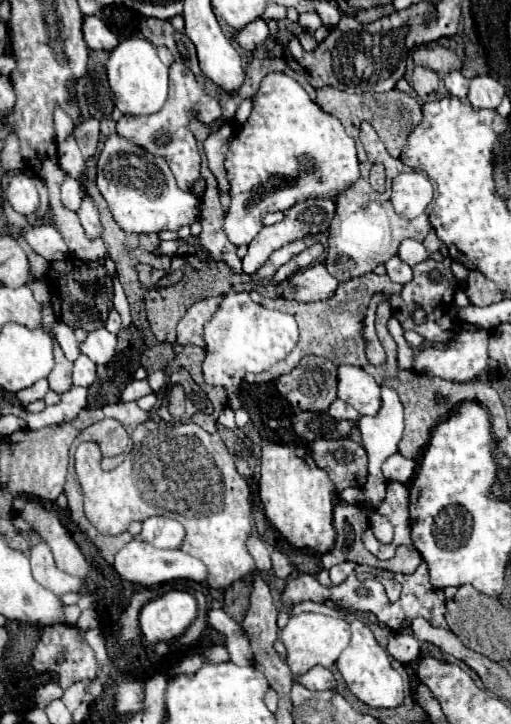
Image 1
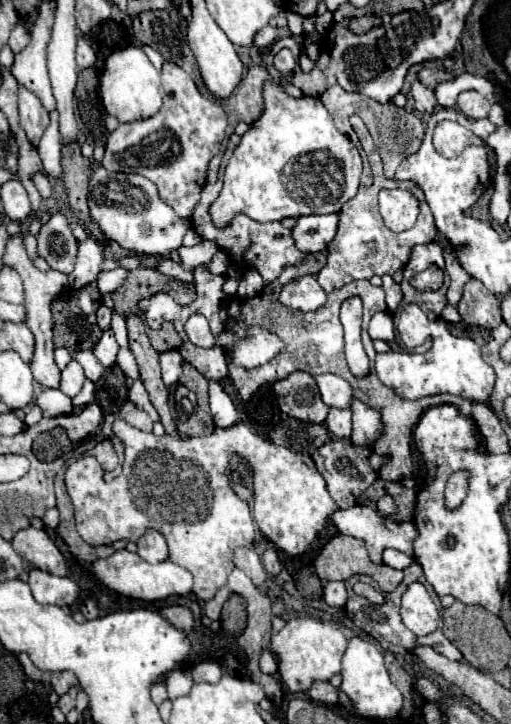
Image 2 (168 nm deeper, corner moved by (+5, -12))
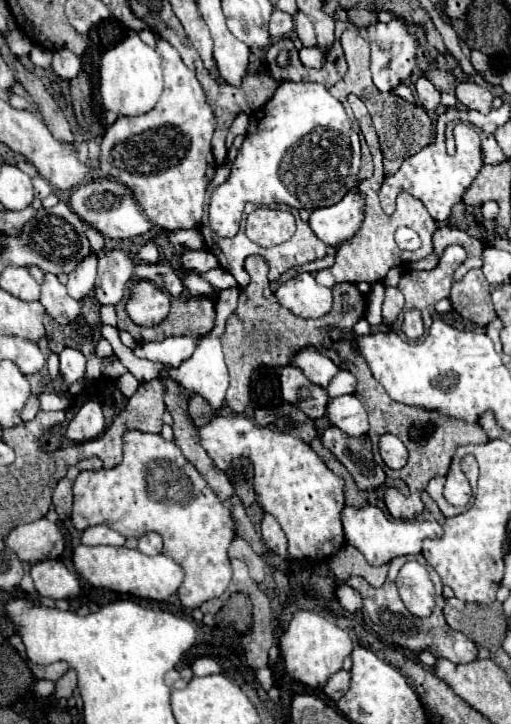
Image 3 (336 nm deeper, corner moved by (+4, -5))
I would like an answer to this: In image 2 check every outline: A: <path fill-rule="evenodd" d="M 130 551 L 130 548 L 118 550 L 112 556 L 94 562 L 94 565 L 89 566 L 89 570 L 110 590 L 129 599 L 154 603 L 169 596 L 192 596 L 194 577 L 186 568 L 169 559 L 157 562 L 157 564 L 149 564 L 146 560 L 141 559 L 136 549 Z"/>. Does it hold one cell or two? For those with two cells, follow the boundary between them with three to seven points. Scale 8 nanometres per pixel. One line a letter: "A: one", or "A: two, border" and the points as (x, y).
A: one

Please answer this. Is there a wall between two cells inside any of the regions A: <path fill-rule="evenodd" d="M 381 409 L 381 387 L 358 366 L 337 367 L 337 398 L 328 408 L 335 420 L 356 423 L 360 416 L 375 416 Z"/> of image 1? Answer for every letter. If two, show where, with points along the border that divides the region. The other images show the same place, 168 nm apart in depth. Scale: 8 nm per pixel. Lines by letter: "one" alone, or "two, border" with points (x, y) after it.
A: two, border (337, 397), (346, 401), (360, 415)

